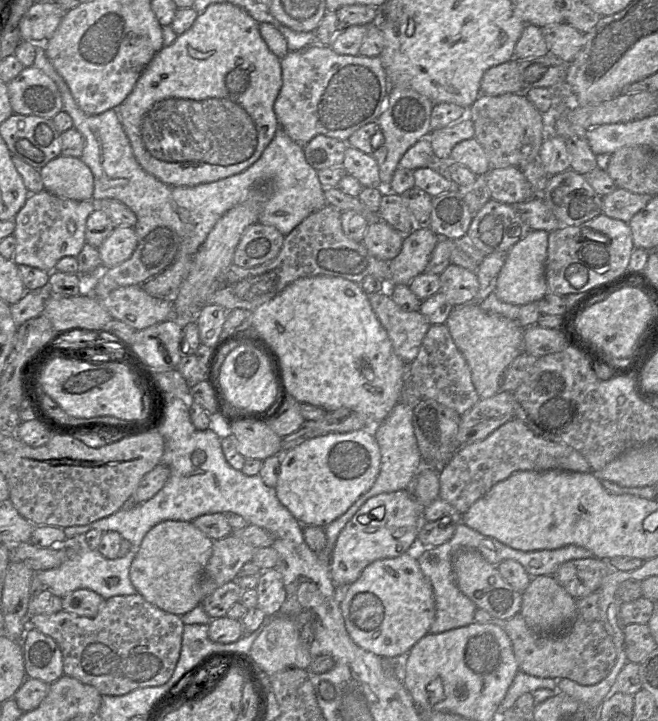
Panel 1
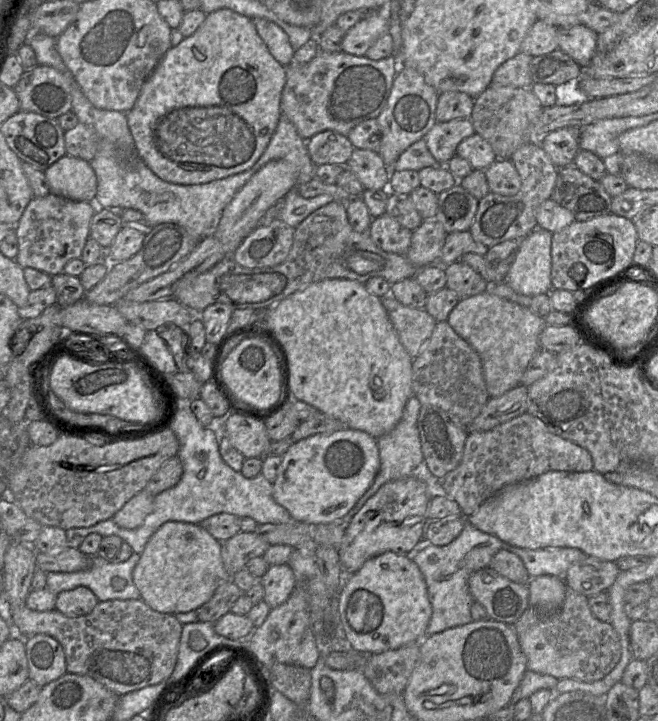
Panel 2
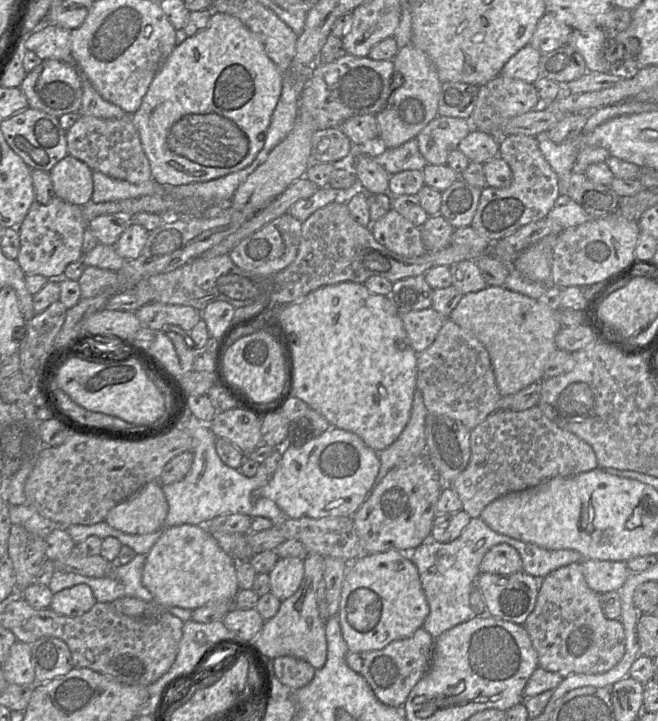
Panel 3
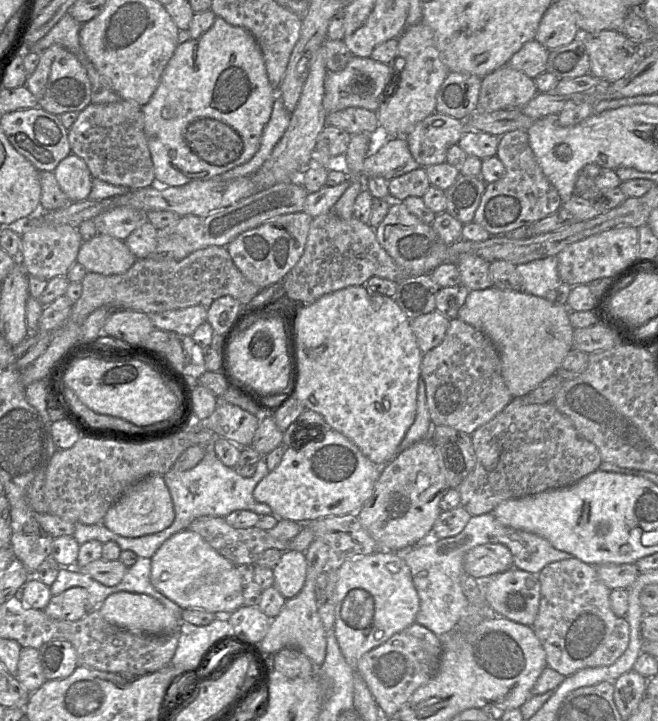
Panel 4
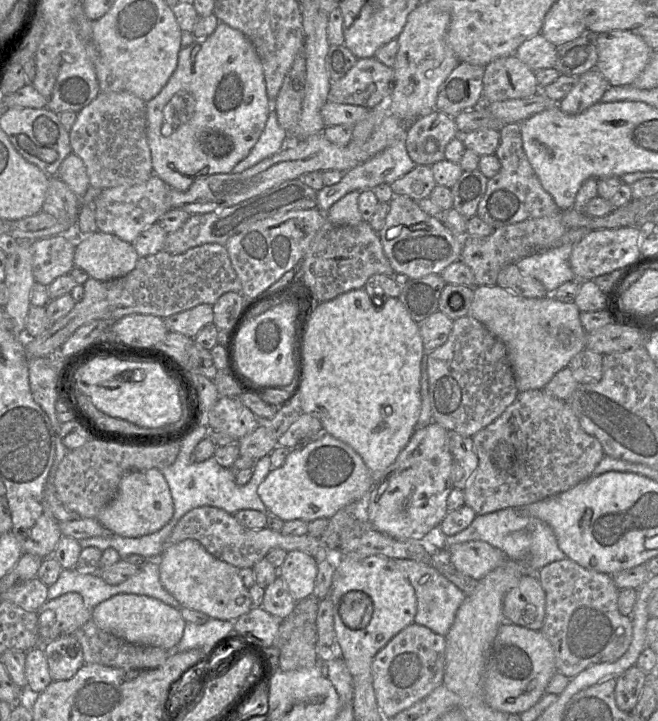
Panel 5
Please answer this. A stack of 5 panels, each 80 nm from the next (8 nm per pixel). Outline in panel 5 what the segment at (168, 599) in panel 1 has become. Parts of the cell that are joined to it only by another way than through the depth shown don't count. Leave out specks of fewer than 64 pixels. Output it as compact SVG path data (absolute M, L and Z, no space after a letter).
M187 539L167 547L157 560L161 584L183 607L202 612L209 618L219 620L237 620L254 607L249 590L240 577L240 569L217 559L196 540Z

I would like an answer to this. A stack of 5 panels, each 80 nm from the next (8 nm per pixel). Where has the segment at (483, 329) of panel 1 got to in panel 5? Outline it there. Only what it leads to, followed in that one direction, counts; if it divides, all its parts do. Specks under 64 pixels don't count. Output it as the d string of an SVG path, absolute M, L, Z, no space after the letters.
M497 285L475 286L474 298L467 316L481 322L506 347L519 392L543 389L549 381L571 359L586 348L587 333L580 321L580 310L574 303L563 303L552 296L544 298L525 298Z

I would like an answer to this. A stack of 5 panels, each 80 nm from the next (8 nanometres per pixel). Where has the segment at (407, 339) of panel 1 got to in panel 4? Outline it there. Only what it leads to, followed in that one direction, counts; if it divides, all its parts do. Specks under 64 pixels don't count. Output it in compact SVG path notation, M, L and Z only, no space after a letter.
M434 310L430 313L410 318L410 326L423 354L441 344L450 320Z

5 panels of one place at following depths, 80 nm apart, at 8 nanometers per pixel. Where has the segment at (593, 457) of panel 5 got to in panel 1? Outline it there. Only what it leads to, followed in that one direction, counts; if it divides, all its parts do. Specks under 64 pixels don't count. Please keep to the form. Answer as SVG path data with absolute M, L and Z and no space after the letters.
M513 418L485 439L468 444L455 452L439 473L439 498L454 506L462 515L495 484L517 471L562 469L589 472L587 460L574 448L534 434L522 421Z

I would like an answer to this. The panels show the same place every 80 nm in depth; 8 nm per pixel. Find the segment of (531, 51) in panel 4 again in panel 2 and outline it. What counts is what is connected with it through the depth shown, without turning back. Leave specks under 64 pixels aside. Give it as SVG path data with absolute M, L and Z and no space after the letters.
M519 52L497 68L490 85L531 88L533 84L530 72L532 58L528 54Z

